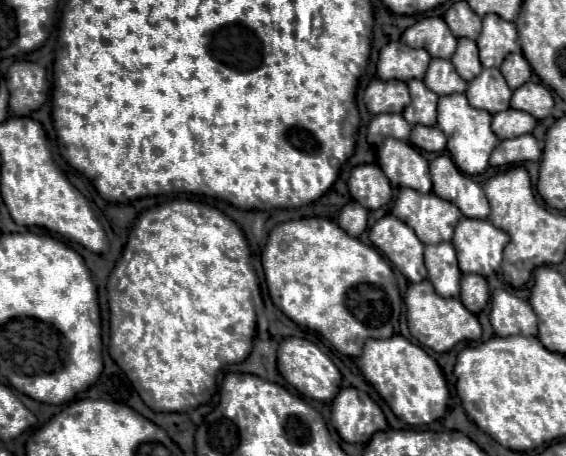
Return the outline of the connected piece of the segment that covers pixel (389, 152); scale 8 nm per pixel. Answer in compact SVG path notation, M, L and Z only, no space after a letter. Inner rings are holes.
M386 138L378 150L378 166L394 186L410 186L420 194L432 190L426 158L404 140Z

